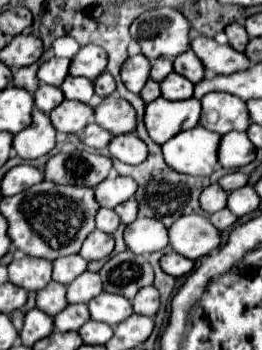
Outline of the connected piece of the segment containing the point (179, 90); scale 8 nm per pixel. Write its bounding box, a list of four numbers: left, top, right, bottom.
[160,72,194,100]

